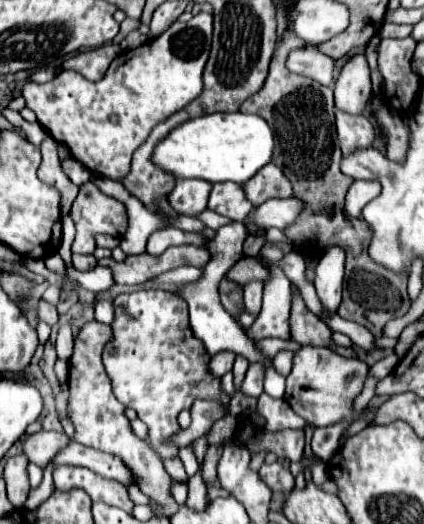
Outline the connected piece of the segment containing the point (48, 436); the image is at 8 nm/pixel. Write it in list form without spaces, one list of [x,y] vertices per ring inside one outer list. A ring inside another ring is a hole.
[[[41,430],[37,434],[27,436],[27,440],[23,442],[23,454],[29,458],[29,462],[45,468],[67,442],[69,442],[69,438],[63,432]]]

